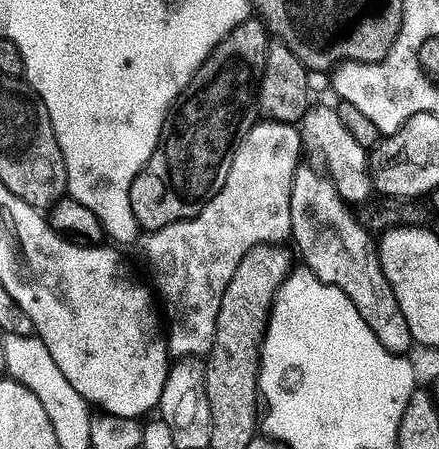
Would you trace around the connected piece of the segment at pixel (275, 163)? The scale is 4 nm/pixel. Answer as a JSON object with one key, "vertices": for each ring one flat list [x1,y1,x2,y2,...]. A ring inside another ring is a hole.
{"vertices":[[262,120,259,126,252,127,244,134,236,146,232,172,228,172,228,180,212,204,208,204,198,218,172,224,163,230,151,230,140,242,146,266,150,269,149,281,157,297,166,301,164,318,168,323,168,345,171,355,178,360,202,360,212,352,224,292,228,292,228,284,232,284,232,276,236,276,236,268,240,268,246,254,257,246,281,246,292,238,293,179,295,170,300,166,298,156,304,150,302,131,298,126],[250,158,258,159,250,166],[250,170,256,181,270,182,270,186,250,186]]}

